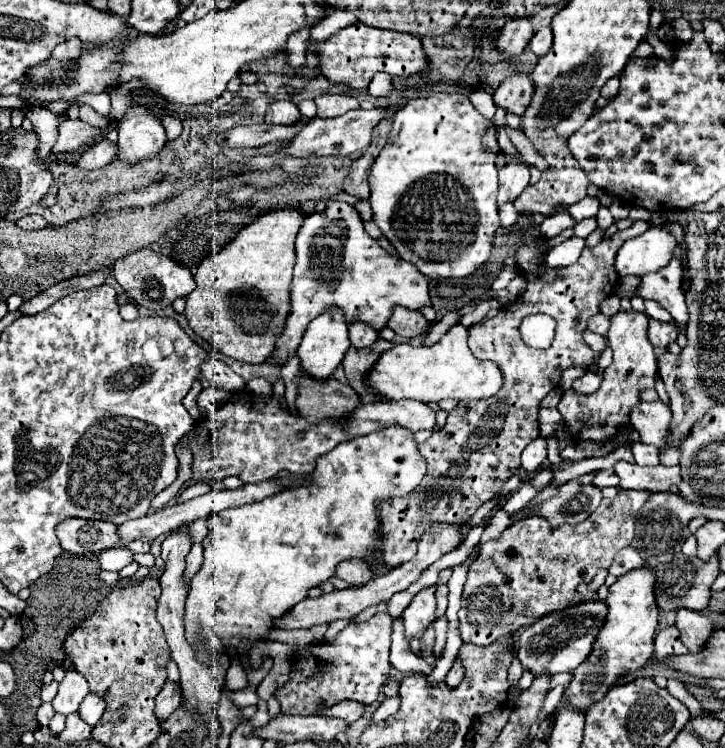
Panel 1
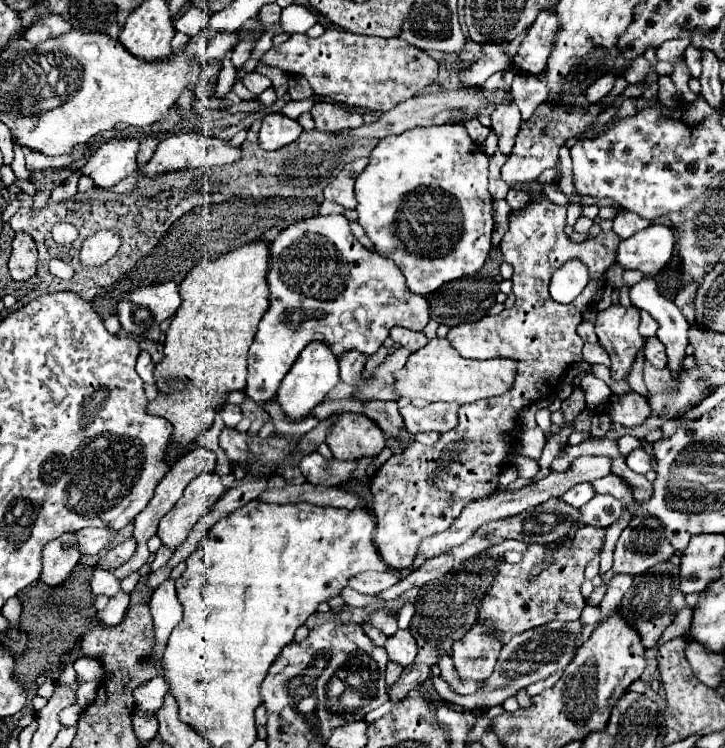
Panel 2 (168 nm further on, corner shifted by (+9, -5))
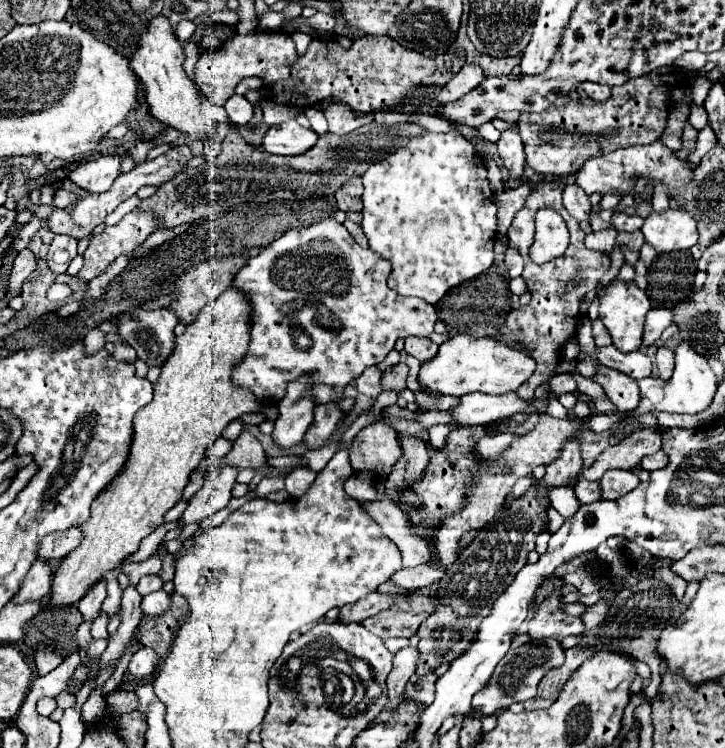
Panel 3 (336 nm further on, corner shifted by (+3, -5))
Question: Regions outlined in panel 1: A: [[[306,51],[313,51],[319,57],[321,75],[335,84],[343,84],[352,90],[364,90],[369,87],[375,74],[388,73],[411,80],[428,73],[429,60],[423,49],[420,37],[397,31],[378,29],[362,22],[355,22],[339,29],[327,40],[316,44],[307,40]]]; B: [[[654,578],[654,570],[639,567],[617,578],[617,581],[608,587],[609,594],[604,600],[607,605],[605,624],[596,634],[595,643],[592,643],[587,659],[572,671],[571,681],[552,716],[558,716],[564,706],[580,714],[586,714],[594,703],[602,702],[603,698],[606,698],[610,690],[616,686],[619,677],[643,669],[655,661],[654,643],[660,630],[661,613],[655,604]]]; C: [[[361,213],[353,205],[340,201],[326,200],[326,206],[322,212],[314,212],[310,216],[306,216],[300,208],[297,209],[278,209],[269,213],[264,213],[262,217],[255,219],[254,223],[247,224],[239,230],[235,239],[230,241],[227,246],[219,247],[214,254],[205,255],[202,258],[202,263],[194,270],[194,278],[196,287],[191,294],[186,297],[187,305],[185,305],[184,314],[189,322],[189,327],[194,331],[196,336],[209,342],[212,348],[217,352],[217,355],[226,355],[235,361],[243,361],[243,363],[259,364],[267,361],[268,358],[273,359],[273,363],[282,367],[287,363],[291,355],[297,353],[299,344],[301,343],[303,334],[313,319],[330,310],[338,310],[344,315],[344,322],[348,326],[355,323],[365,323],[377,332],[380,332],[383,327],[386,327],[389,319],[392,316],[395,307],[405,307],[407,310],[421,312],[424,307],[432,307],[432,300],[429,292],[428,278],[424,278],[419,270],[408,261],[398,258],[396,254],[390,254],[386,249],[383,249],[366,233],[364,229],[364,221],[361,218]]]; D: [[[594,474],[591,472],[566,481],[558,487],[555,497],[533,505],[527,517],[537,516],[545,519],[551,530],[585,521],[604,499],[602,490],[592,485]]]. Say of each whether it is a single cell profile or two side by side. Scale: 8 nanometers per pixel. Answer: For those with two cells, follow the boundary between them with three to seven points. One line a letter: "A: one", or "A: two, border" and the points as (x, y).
A: one
B: one
C: two, border (306, 216), (294, 239), (295, 261), (289, 285), (290, 307), (270, 357)
D: one

